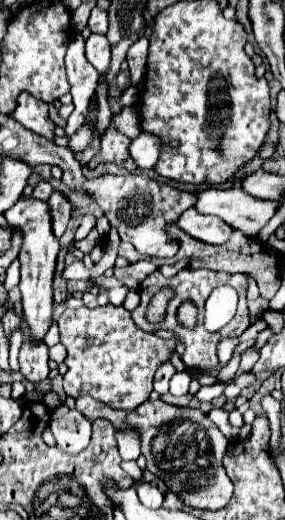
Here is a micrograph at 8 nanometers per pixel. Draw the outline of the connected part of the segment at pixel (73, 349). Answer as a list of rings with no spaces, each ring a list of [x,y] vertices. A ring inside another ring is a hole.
[[[105,304],[105,306],[97,306],[97,308],[87,308],[81,306],[77,310],[65,310],[59,318],[59,332],[61,332],[61,342],[67,348],[67,374],[63,380],[65,386],[65,394],[79,398],[79,396],[93,396],[99,402],[109,404],[111,408],[121,408],[121,410],[133,410],[139,404],[143,404],[151,390],[153,390],[153,374],[159,368],[159,364],[169,360],[169,352],[175,350],[175,342],[173,340],[163,340],[157,338],[155,334],[143,332],[133,320],[131,320],[131,312],[125,310],[123,306],[113,306],[113,304]]]

